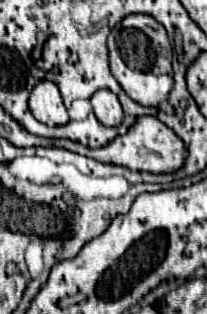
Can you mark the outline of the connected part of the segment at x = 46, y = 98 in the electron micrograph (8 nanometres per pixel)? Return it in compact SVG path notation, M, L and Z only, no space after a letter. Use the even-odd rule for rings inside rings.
M42 80L34 86L34 90L30 94L30 110L36 120L40 120L48 126L62 126L70 120L66 106L62 102L60 90L50 80Z

